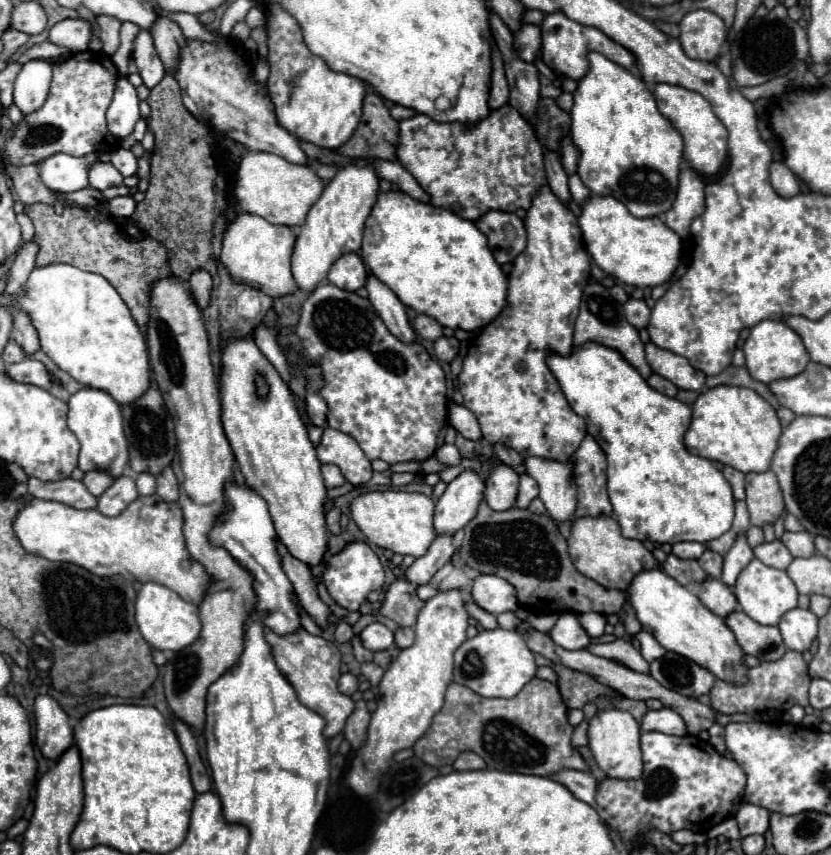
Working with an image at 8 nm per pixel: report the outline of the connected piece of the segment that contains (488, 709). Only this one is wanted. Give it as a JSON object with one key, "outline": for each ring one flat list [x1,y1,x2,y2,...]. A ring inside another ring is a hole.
{"outline":[[535,677,511,699,485,699,463,685,451,683,443,709,433,717,427,733,413,745,413,753,433,767,453,765,459,753,473,751,489,769,499,771,543,777,563,769,589,771,583,755,571,745,573,729,575,727,567,719,567,705,561,699,559,687,551,681]]}

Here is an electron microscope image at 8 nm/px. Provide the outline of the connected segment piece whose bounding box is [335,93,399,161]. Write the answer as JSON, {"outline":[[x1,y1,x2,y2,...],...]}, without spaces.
{"outline":[[369,93,365,97,363,117,357,127,357,133,335,149,343,157,379,157,387,161,397,161,395,151,399,147,399,123,389,115,389,109,383,105,381,97]]}

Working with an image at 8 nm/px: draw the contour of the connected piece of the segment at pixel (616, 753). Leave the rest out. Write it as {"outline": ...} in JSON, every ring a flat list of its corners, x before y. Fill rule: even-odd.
{"outline":[[603,711,589,721,589,749,597,765,613,779,639,779,643,775,643,757,641,757,641,727,627,711]]}

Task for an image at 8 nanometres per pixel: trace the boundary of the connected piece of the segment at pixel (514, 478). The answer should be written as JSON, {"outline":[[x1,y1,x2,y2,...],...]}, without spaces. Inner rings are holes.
{"outline":[[499,463,491,469,489,477,485,479,485,501,493,511,511,509,515,505,517,487,519,475,505,463]]}

